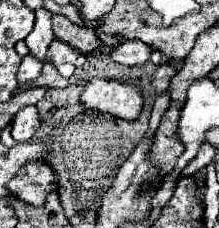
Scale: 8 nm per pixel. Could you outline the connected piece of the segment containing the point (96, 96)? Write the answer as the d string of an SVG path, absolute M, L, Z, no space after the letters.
M95 78L95 80L87 82L87 86L81 94L81 104L89 110L107 112L107 114L123 118L123 120L133 120L141 112L143 98L139 94L139 90L131 84Z

